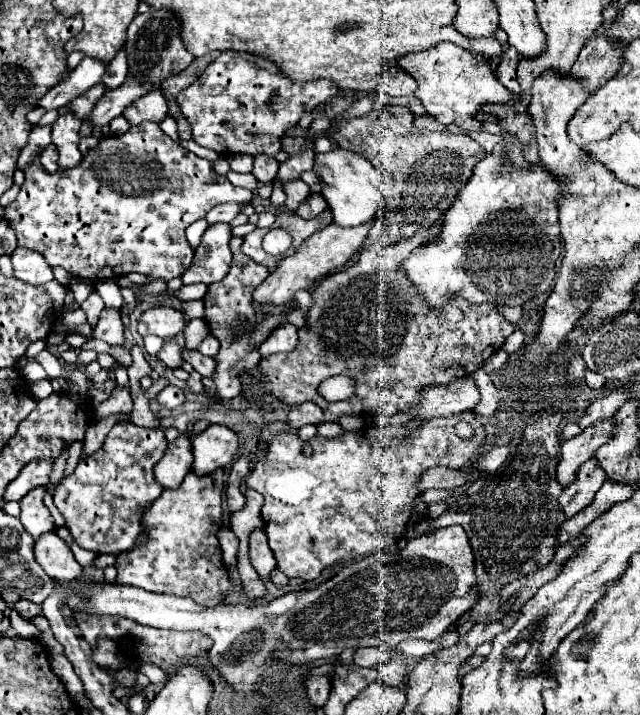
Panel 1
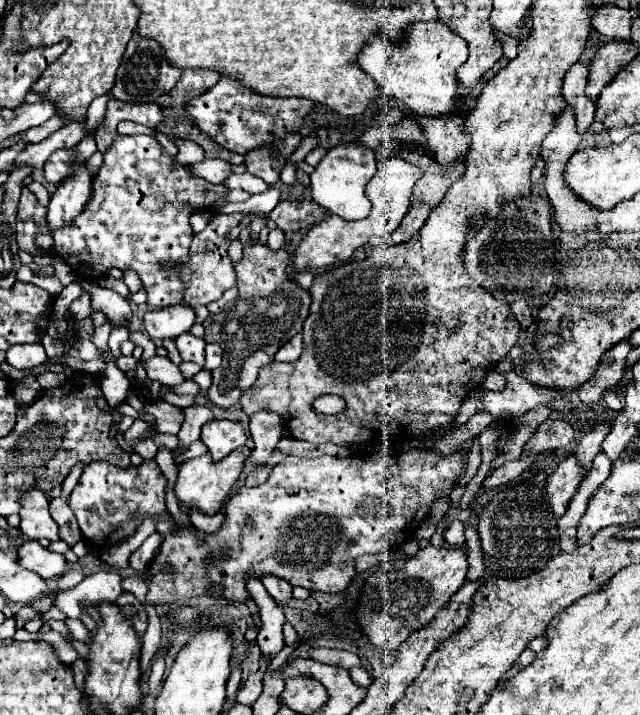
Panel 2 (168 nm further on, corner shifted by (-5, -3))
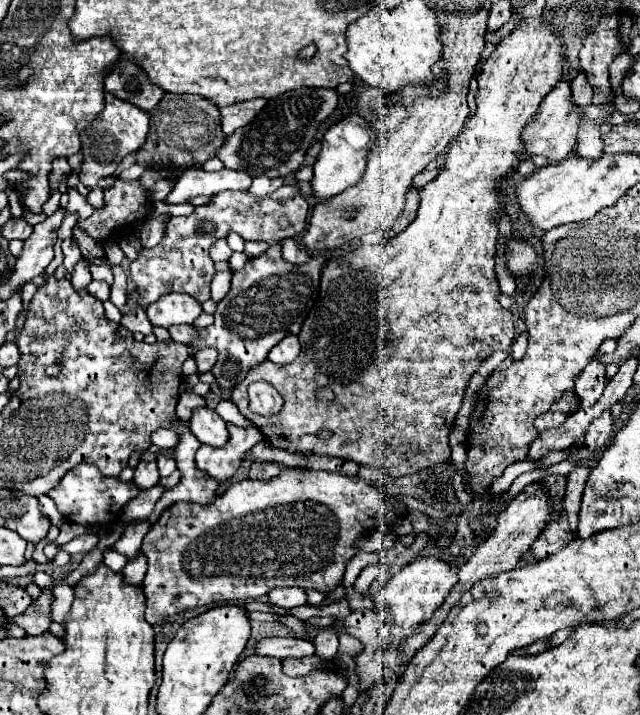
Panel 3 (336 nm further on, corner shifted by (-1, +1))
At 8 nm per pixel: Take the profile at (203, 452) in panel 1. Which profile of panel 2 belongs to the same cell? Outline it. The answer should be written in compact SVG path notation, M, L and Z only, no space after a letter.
M215 419L215 421L209 421L207 425L203 425L201 441L207 445L213 459L219 461L219 459L227 457L231 451L235 451L237 447L245 445L247 437L245 437L245 429L241 423Z

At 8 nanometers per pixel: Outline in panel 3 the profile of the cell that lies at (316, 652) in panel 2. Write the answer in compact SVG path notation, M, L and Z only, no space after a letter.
M265 637L257 643L257 655L267 655L267 657L307 657L315 655L315 645L305 639L295 639L295 637Z

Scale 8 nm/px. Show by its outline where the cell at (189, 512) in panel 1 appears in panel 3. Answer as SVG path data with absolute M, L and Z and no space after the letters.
M229 425L231 439L223 447L201 445L195 455L195 465L199 471L207 473L219 485L227 483L243 463L245 453L261 441L261 433L255 427L237 427Z

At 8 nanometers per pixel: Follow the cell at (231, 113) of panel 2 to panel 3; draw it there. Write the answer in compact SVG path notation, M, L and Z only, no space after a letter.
M251 99L251 101L243 101L243 103L219 107L223 133L225 133L225 135L231 135L231 133L235 133L239 127L249 125L249 123L261 113L261 109L263 109L265 105L267 105L267 99Z

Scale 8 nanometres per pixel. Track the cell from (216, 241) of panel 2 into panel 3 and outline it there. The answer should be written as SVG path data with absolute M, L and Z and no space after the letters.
M283 185L271 197L253 197L247 191L223 191L213 195L211 203L197 207L189 217L171 217L167 223L165 241L157 247L141 249L131 263L131 275L141 293L141 307L155 303L167 293L187 293L195 301L205 303L209 299L209 285L215 277L213 261L207 259L215 239L227 237L231 231L239 231L243 239L265 241L269 245L303 233L309 205L293 185Z

